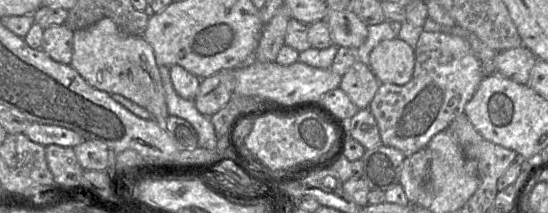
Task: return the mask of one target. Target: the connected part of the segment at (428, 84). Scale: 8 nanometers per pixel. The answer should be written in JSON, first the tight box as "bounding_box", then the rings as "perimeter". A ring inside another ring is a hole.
{"bounding_box":[368,30,485,157],"perimeter":[[[423,30],[414,53],[411,80],[405,85],[381,83],[368,107],[377,122],[382,144],[399,149],[406,157],[425,148],[434,135],[464,113],[465,105],[485,77],[470,44],[459,36]]]}

